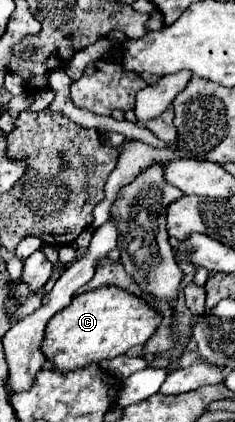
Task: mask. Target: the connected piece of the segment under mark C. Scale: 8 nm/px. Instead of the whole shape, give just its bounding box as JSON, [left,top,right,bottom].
[40,290,160,370]

